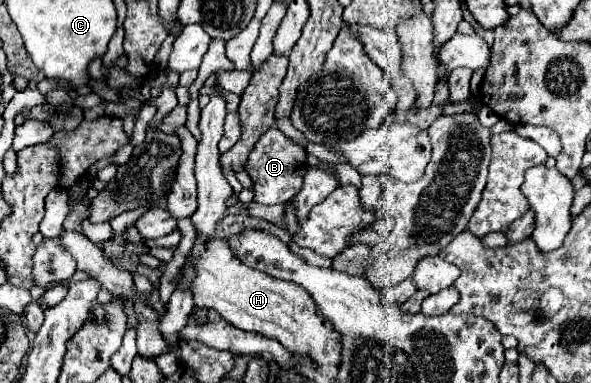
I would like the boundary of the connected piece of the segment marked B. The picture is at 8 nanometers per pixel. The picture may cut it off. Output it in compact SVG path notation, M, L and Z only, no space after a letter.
M271 127L261 139L255 143L247 169L251 179L255 181L255 201L261 205L275 205L275 203L289 203L291 197L295 197L303 185L303 175L309 169L307 165L307 151L297 141L285 137L277 127Z

